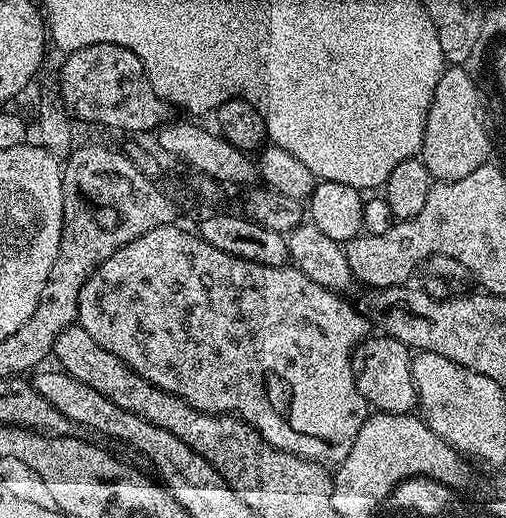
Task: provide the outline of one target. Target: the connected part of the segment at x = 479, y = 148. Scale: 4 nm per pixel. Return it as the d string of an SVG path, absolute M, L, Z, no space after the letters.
M450 65L439 76L439 84L435 84L419 157L437 182L463 180L463 176L471 176L475 168L490 161L489 134L477 111L477 86L461 66Z

